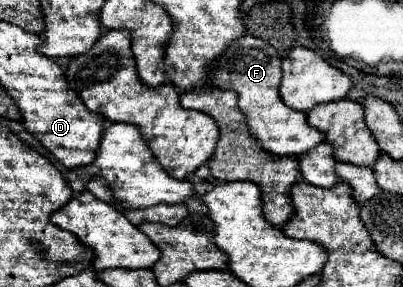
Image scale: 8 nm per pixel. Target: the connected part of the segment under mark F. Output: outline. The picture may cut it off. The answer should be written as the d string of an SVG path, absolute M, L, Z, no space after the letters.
M242 36L226 48L226 52L212 64L210 82L222 90L238 92L240 110L248 116L248 126L258 144L278 156L300 156L310 148L316 148L326 136L318 128L310 128L306 112L288 108L280 96L282 60L278 50L256 36Z

